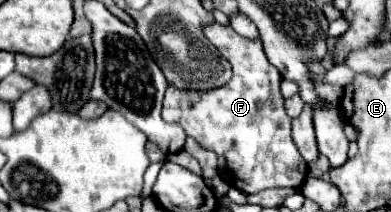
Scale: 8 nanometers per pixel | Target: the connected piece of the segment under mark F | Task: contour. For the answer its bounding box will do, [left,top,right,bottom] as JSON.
[162,21,308,193]

